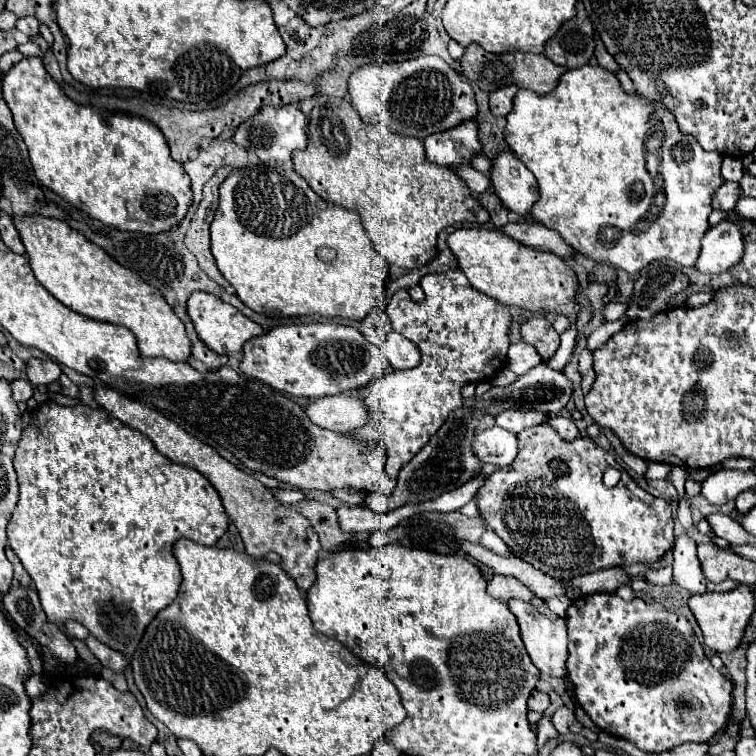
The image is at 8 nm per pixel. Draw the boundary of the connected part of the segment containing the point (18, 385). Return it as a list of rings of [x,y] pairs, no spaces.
[[[15,379],[11,381],[11,389],[13,389],[13,399],[19,403],[19,401],[27,401],[29,397],[33,397],[33,389],[31,389],[31,383],[25,381],[25,379]]]

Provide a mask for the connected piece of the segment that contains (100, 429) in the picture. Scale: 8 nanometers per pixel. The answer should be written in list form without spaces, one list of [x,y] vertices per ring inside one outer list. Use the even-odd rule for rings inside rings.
[[[47,401],[47,403],[39,405],[31,413],[31,423],[27,425],[27,429],[23,429],[23,435],[19,439],[19,447],[17,447],[15,457],[13,457],[13,465],[15,465],[17,481],[19,481],[19,501],[17,501],[17,507],[11,515],[11,521],[9,521],[9,527],[7,527],[7,537],[9,537],[11,549],[21,559],[25,571],[31,575],[31,579],[37,587],[39,601],[41,601],[43,611],[47,613],[47,619],[57,623],[59,627],[63,627],[67,619],[75,619],[81,625],[85,625],[87,631],[91,635],[95,635],[101,643],[113,647],[115,651],[121,651],[121,655],[129,657],[135,651],[135,647],[137,647],[145,627],[151,623],[151,619],[161,609],[165,609],[167,603],[171,603],[177,597],[177,591],[179,591],[179,585],[181,585],[179,563],[173,555],[173,545],[175,545],[177,539],[187,537],[187,539],[197,541],[201,545],[215,545],[217,539],[225,533],[225,529],[229,525],[229,517],[227,517],[227,513],[221,505],[219,493],[207,481],[207,477],[201,475],[197,469],[193,469],[189,465],[177,465],[177,463],[169,461],[139,431],[123,425],[121,421],[111,417],[107,411],[93,409],[93,407],[87,407],[87,405],[63,407],[63,405],[57,405],[55,401]],[[123,613],[127,617],[131,617],[129,631],[123,631]]]

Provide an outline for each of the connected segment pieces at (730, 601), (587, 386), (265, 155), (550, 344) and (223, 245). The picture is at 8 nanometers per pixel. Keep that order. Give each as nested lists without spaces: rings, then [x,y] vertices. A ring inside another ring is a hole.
[[[737,585],[733,591],[727,591],[727,593],[691,595],[689,607],[701,627],[705,645],[717,653],[725,653],[725,651],[737,649],[737,645],[743,637],[743,631],[749,625],[749,619],[755,611],[755,593],[747,585]]]
[[[583,349],[579,355],[579,373],[583,377],[583,393],[591,391],[595,373],[593,373],[593,353],[589,349]]]
[[[289,103],[285,107],[263,107],[257,115],[253,115],[249,121],[237,127],[235,131],[235,143],[253,151],[261,161],[281,161],[289,163],[291,153],[295,149],[305,149],[307,147],[307,115],[303,115],[299,103]]]
[[[527,317],[521,323],[521,339],[533,345],[543,359],[551,359],[559,349],[559,333],[547,317]]]
[[[259,163],[233,171],[219,185],[219,207],[209,231],[211,253],[221,275],[235,287],[237,297],[249,309],[267,317],[319,313],[323,317],[361,321],[385,297],[389,263],[373,249],[359,213],[321,199],[293,169]]]

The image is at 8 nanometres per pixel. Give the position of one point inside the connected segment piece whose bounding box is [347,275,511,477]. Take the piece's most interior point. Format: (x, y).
(461, 334)

